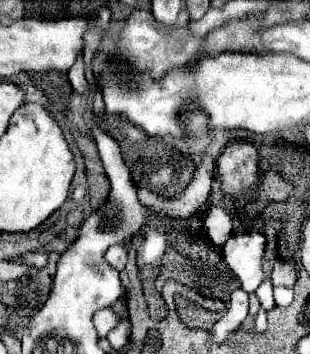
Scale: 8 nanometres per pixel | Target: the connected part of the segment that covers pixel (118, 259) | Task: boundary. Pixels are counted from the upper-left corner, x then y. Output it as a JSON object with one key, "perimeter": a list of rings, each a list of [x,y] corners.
{"perimeter":[[[120,244],[108,248],[108,252],[106,252],[106,260],[108,260],[108,264],[110,264],[112,268],[116,268],[116,270],[124,270],[124,266],[126,266],[126,258],[128,258],[128,256],[126,256],[126,248],[120,246]]]}

